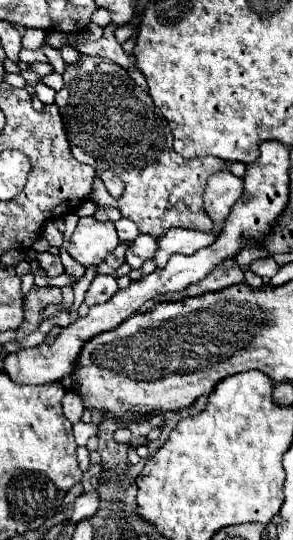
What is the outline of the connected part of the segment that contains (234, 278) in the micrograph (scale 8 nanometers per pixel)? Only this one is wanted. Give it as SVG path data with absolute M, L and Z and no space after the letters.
M224 260L220 264L220 268L216 268L216 272L212 276L208 276L208 280L202 280L200 284L190 284L188 288L180 290L180 292L172 292L172 294L164 294L164 296L156 296L152 300L148 300L144 306L140 306L138 312L148 312L152 310L156 304L160 302L178 302L184 298L192 298L192 296L202 296L206 292L216 292L220 288L228 288L234 284L242 284L244 282L244 270L236 264L236 260Z

